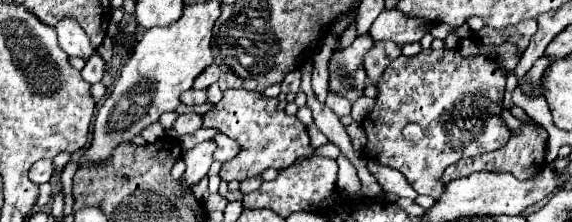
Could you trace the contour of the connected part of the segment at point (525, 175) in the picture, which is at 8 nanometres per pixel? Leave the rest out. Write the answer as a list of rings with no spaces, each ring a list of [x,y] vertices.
[[[520,121],[520,133],[512,131],[512,137],[508,139],[508,143],[504,147],[500,147],[494,153],[482,153],[476,157],[462,157],[458,163],[450,165],[448,169],[444,169],[442,175],[442,183],[450,183],[454,179],[462,179],[468,177],[476,171],[490,171],[490,173],[512,173],[516,179],[526,181],[530,177],[534,177],[534,173],[542,171],[546,165],[546,147],[548,147],[548,133],[542,125],[538,125],[536,121]]]

